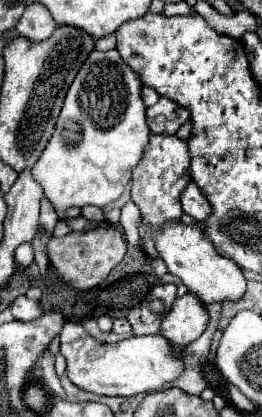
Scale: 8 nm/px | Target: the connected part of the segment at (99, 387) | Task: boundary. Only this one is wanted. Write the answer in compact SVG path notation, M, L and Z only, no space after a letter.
M66 322L60 332L60 352L68 366L68 378L82 390L100 396L134 396L168 388L184 372L184 360L160 334L132 336L116 344L102 344L86 334L82 324Z

